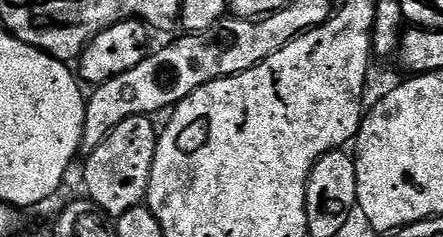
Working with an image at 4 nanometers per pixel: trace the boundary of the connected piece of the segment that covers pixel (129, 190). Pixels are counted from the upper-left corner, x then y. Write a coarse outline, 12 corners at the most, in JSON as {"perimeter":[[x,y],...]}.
{"perimeter":[[135,114],[87,155],[87,197],[115,216],[147,199],[158,126]]}

